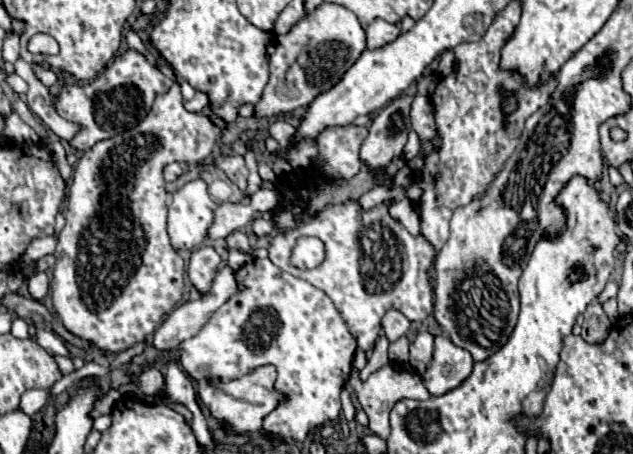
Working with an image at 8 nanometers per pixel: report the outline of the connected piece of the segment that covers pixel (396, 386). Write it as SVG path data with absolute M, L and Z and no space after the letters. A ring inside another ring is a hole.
M384 366L382 370L374 372L366 381L359 378L359 371L353 369L348 380L348 388L352 392L356 392L358 402L362 406L362 410L366 412L366 416L370 418L370 430L374 434L378 434L380 438L388 438L388 414L392 410L392 406L402 400L402 398L414 398L414 400L428 400L430 392L426 390L426 386L422 384L422 378L418 372L414 370L394 370L392 366Z

